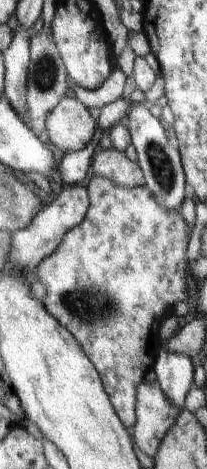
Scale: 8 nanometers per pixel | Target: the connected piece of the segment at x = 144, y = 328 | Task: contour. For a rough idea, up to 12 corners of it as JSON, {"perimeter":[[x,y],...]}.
{"perimeter":[[93,176],[36,269],[123,425],[182,311],[190,230]]}

